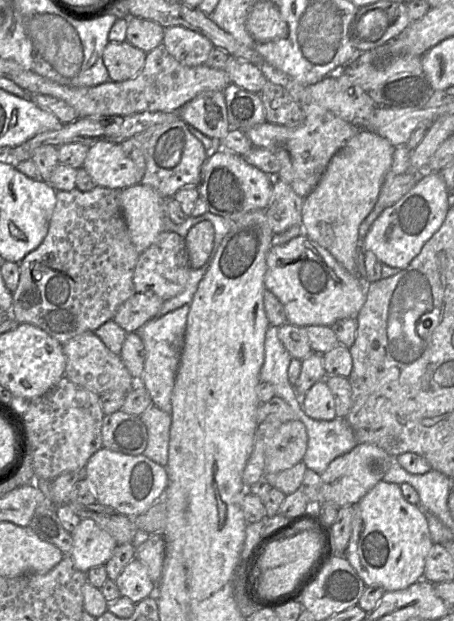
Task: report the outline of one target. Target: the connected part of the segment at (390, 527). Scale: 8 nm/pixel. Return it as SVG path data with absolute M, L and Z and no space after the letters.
M379 481L353 505L352 535L345 557L366 586L380 585L386 591L396 591L424 579L426 558L433 544L426 512L405 500L399 484Z

